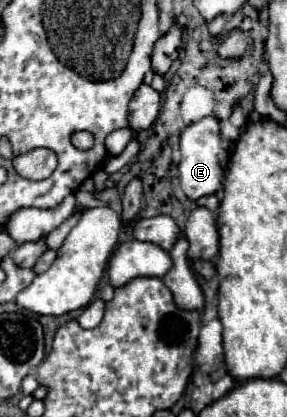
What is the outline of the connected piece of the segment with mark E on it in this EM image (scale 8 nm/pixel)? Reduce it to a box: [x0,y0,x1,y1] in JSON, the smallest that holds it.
[178,116,226,200]

